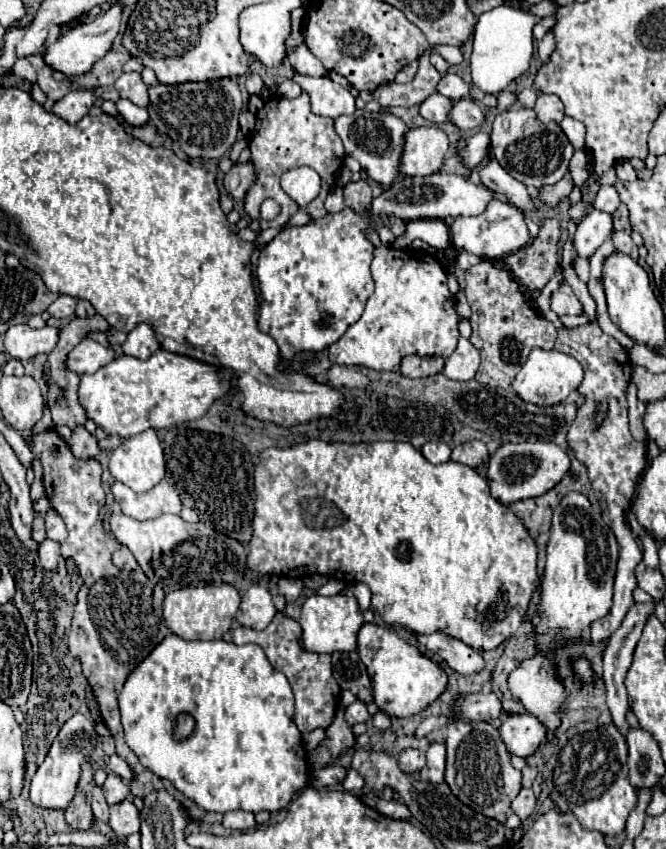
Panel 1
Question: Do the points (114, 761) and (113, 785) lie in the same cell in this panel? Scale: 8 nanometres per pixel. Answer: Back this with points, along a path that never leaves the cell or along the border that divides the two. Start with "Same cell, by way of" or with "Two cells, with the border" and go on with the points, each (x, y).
Two cells, with the border (109, 771), (113, 771), (115, 774), (118, 774), (123, 779), (124, 783), (129, 784)

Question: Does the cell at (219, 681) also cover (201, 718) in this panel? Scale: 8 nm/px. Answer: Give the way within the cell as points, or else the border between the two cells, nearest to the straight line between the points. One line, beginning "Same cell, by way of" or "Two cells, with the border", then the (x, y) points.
Same cell, by way of (208, 699)

